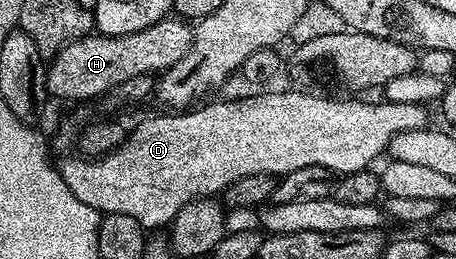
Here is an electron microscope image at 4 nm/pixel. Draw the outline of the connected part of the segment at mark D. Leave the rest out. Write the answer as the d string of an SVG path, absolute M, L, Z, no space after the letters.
M300 88L292 89L296 90L284 90L281 94L256 94L253 98L240 98L237 102L209 101L204 104L209 106L201 105L183 112L160 112L164 114L157 118L144 118L133 130L131 128L124 142L111 153L91 160L84 156L61 157L64 159L58 162L60 175L66 188L70 188L82 204L94 208L101 215L134 216L145 231L152 232L155 226L167 227L171 224L186 204L219 195L219 190L227 191L246 176L283 176L297 168L311 166L321 166L336 176L367 170L380 153L383 155L387 151L394 136L423 130L429 125L428 110L418 103L319 98L316 94L303 94Z

